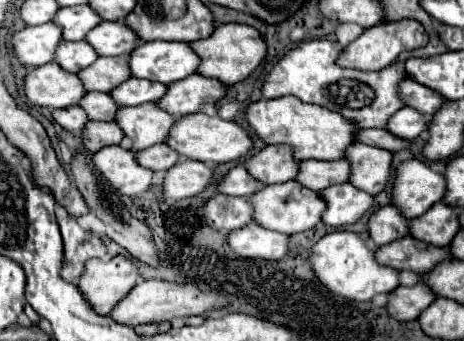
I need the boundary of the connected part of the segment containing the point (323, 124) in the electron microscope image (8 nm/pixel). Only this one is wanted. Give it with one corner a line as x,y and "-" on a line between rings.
294,96
274,100
262,98
252,102
244,110
244,118
264,144
286,144
292,148
292,156
296,160
340,160
342,152
354,142
354,132
358,130
354,124
342,120
342,116
336,112
300,102

